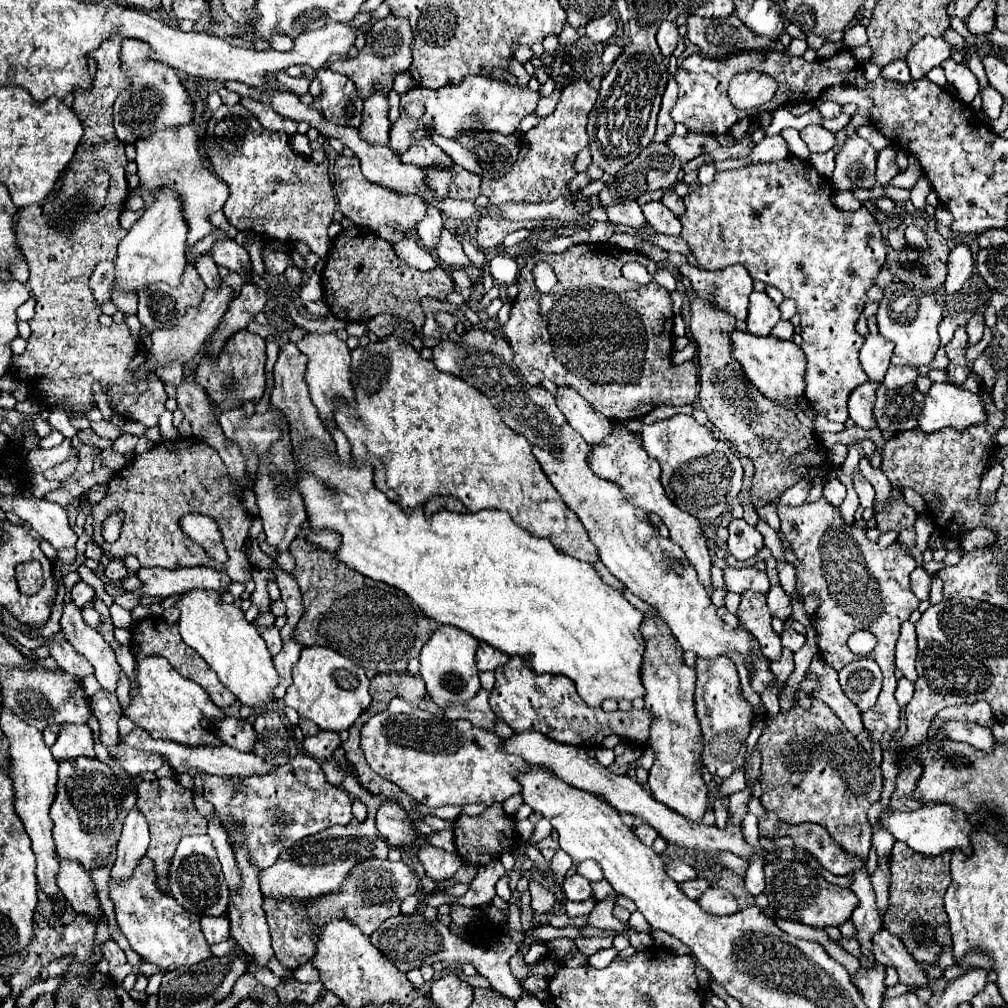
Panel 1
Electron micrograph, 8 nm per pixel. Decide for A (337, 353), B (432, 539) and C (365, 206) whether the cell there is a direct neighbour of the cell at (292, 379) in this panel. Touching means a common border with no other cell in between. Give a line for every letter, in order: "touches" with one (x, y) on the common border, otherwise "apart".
A: touches (307, 383)
B: touches (316, 439)
C: apart

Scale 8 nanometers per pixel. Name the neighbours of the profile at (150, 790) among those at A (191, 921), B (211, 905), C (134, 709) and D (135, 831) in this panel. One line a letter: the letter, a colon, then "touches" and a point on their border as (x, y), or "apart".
A: touches (156, 873)
B: touches (174, 854)
C: apart
D: touches (147, 826)

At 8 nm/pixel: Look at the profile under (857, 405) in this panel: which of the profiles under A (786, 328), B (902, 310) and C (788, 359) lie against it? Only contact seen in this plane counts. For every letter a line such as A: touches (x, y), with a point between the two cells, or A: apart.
A: apart
B: apart
C: apart

